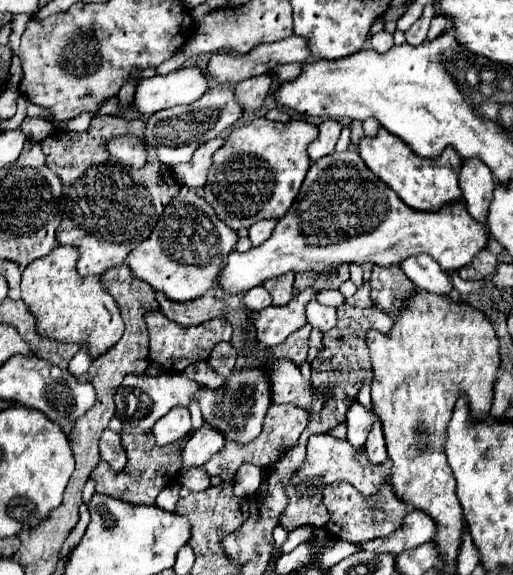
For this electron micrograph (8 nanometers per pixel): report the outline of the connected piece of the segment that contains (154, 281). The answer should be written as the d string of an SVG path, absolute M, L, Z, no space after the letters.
M182 189L164 209L152 235L128 255L126 265L138 279L162 291L172 301L190 301L216 285L216 277L228 253L236 249L236 241L238 235L226 223L220 223L212 207L194 189Z

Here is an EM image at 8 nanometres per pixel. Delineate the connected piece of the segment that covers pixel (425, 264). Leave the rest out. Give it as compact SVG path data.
M414 255L406 261L402 261L400 267L410 277L410 281L422 291L430 291L434 295L446 297L454 289L450 283L450 277L428 255Z

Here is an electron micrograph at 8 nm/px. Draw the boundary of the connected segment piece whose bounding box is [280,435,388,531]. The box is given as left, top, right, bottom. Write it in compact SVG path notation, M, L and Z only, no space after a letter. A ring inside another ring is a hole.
M312 435L306 445L304 465L300 467L300 471L292 475L292 483L288 485L288 507L284 509L284 515L280 515L280 525L286 531L292 531L300 525L314 527L326 525L328 521L326 507L318 505L318 489L326 485L326 477L332 477L332 481L348 481L370 501L372 495L380 489L380 485L388 479L388 471L384 469L384 465L370 463L362 447L352 447L350 443L334 439L330 435Z

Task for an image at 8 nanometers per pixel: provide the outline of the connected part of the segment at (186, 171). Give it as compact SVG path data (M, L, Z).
M216 137L204 145L200 145L192 159L188 163L182 163L182 165L176 165L174 167L174 177L180 185L186 185L186 187L204 187L206 183L206 171L208 167L212 165L212 155L216 149L220 149L224 143L224 139Z

